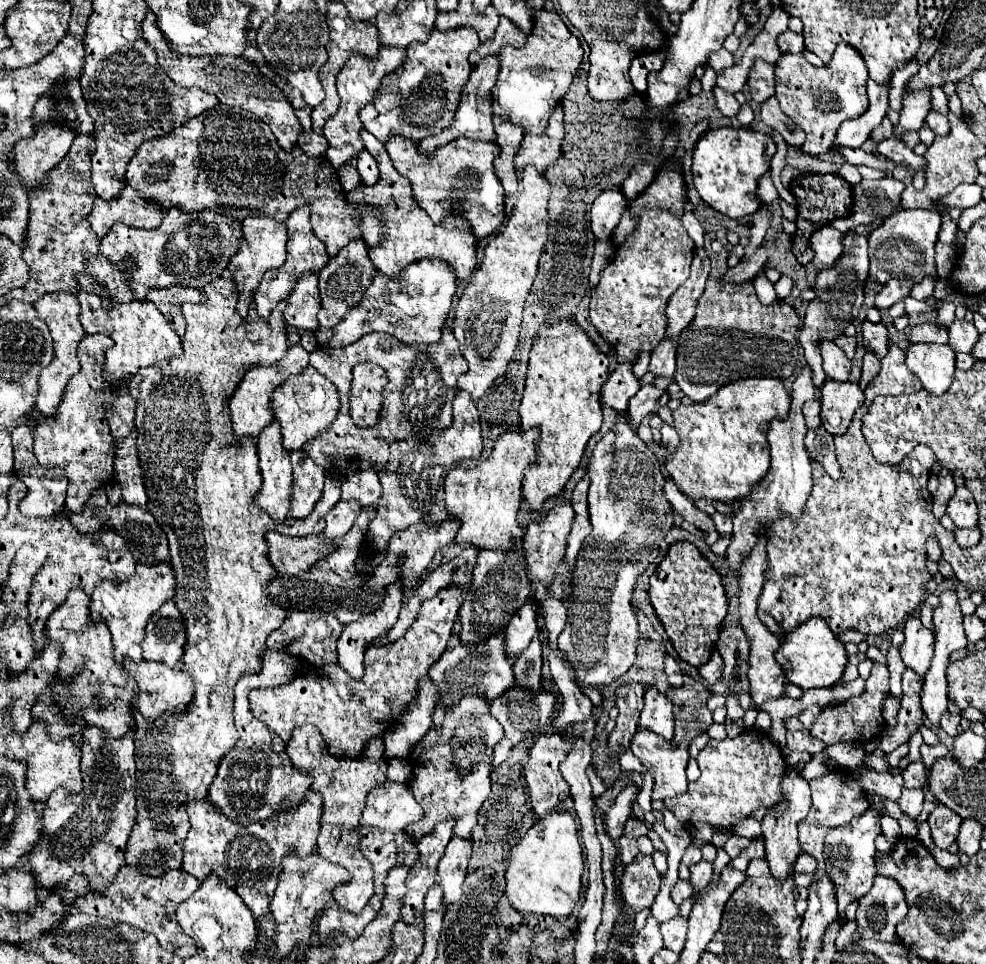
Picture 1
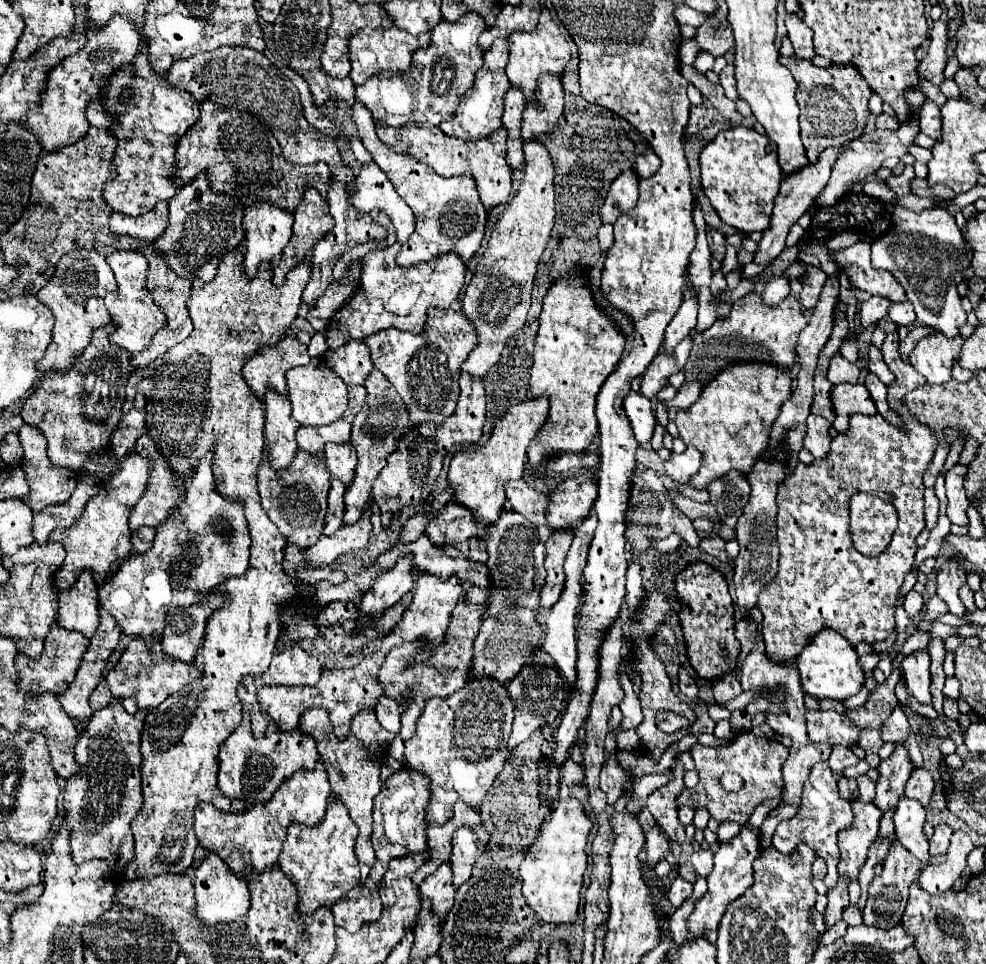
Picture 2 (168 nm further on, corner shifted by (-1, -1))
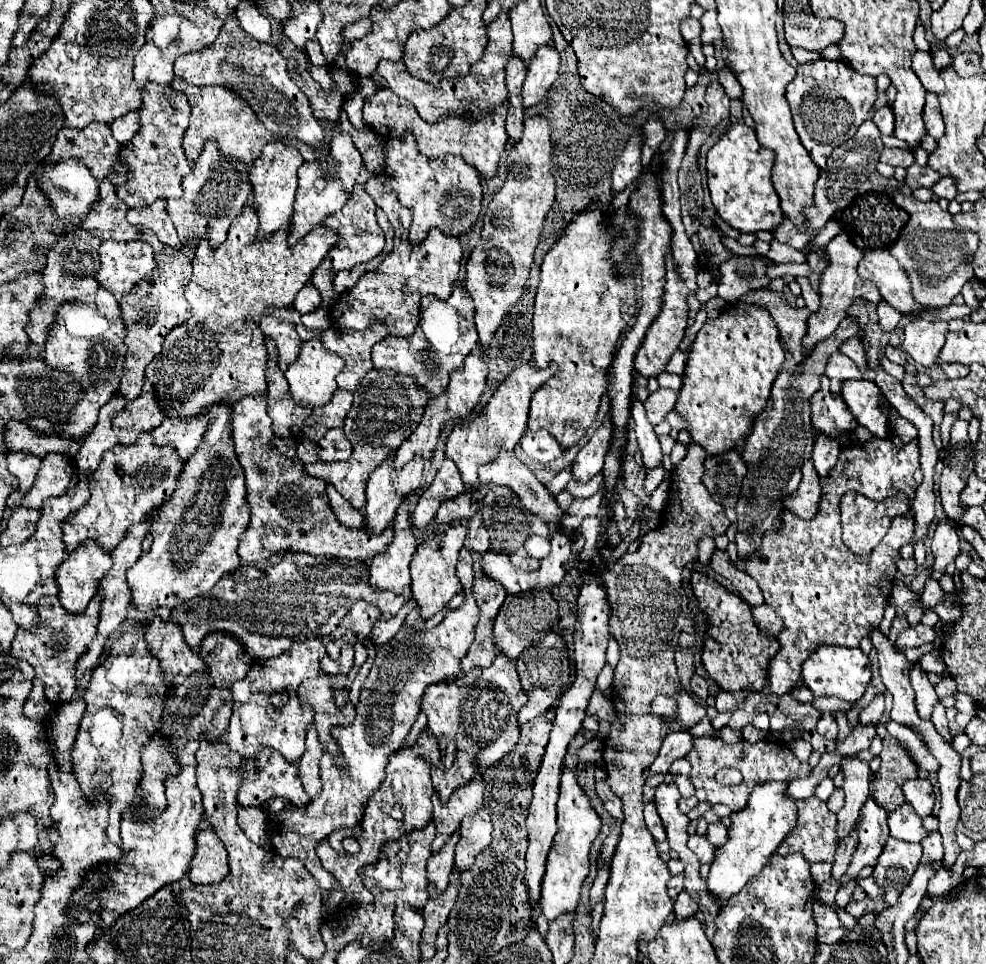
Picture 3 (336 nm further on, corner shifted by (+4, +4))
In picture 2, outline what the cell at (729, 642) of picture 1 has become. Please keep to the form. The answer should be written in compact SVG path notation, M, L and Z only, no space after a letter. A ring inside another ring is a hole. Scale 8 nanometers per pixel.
M739 620L735 624L735 636L737 636L737 642L741 644L741 652L737 658L737 670L743 666L745 656L751 652L753 644L755 644L755 632L757 632L757 626L751 620Z

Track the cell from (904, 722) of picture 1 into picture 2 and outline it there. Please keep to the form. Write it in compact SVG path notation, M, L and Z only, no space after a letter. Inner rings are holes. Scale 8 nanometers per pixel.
M903 742L895 744L893 754L879 764L879 780L877 780L877 808L885 812L887 808L895 808L897 800L903 796L903 788L913 770L909 762L909 752Z

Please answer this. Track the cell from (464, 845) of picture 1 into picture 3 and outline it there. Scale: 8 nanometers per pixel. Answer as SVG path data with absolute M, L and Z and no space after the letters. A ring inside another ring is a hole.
M480 807L472 817L462 821L460 841L456 845L456 867L466 871L474 863L476 855L490 845L490 839L492 839L490 811Z

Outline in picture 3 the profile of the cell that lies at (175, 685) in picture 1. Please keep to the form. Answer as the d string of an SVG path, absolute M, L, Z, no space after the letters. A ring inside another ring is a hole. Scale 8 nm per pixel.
M156 617L146 627L146 644L150 653L162 661L164 681L169 686L182 685L192 673L206 671L204 659L188 647L176 619Z

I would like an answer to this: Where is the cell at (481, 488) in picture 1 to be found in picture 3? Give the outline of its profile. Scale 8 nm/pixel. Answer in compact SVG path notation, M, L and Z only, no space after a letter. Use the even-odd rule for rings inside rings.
M550 363L546 369L538 369L534 365L522 365L514 369L496 389L496 393L490 397L486 407L470 421L456 423L454 429L448 435L446 441L446 457L450 457L456 467L462 473L462 481L466 487L478 487L478 467L494 461L498 451L502 449L514 449L520 437L526 431L526 421L528 421L528 409L530 409L530 399L538 385L548 381L548 377L554 373L554 363Z

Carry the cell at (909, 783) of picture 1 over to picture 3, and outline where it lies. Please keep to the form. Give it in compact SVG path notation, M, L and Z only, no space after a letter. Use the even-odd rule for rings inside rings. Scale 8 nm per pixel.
M912 779L904 783L906 801L916 809L916 813L924 819L932 813L934 807L934 789L928 779Z

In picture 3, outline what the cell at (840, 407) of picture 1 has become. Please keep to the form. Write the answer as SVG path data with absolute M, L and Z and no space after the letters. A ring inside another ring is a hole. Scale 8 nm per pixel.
M846 381L842 385L842 399L846 401L860 425L870 429L880 439L890 437L892 429L888 417L882 411L882 403L886 403L886 397L874 381Z

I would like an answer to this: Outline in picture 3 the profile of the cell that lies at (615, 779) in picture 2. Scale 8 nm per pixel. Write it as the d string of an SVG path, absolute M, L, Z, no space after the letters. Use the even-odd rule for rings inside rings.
M600 781L600 783L596 783L596 791L598 791L598 797L604 801L604 807L606 807L606 811L614 817L614 819L618 819L618 821L624 821L624 811L622 811L622 803L620 803L620 799L610 791L610 787L608 787L608 783L606 781Z

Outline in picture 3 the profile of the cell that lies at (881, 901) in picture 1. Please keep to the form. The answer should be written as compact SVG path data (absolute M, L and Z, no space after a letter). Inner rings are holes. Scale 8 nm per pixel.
M888 837L882 855L874 867L876 883L886 889L886 901L894 905L902 893L902 889L910 883L918 863L922 857L920 843L904 843Z

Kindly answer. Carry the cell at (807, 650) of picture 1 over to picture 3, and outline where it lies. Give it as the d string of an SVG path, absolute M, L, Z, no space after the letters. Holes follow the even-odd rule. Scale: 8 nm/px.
M822 645L802 665L802 681L816 697L838 697L846 701L858 701L866 691L870 677L870 659L860 649Z

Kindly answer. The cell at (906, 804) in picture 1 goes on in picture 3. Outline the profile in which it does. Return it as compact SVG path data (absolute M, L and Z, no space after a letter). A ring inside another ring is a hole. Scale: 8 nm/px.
M904 803L902 807L898 807L896 811L890 813L888 825L890 825L890 835L894 839L918 843L924 837L928 837L928 831L924 829L922 819L916 815L916 811L912 811L910 803Z

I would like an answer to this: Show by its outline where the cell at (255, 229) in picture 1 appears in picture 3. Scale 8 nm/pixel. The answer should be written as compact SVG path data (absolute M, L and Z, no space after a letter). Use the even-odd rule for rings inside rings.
M272 141L264 147L260 159L252 163L250 167L250 177L254 185L254 207L260 217L260 227L258 227L258 239L266 239L278 229L286 229L292 217L292 205L294 205L294 193L298 187L298 177L296 171L304 163L302 155L290 147L284 145L282 141Z

